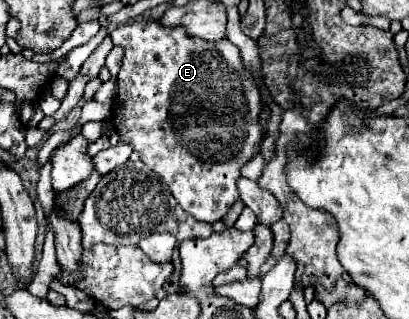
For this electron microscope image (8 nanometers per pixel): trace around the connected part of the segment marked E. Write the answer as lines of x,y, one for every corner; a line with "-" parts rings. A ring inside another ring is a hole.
156,20
116,26
112,30
112,40
114,40
114,44
124,48
122,68
118,72
118,92
116,92
116,100
114,100
114,106
112,106
112,124
114,124
116,132
120,134
120,140
130,142
134,146
134,150
140,154
140,160
168,184
172,196
178,200
182,210
186,210
196,220
210,222
210,224
222,220
226,216
226,212
232,208
232,204
240,198
240,192
236,188
236,180
240,178
240,168
244,164
248,164
258,154
260,140
262,140
262,126
260,126
262,100
260,100
260,92
258,92
258,86
256,86
252,74
246,70
238,48
226,38
216,40
216,42
192,38
182,28
164,28

